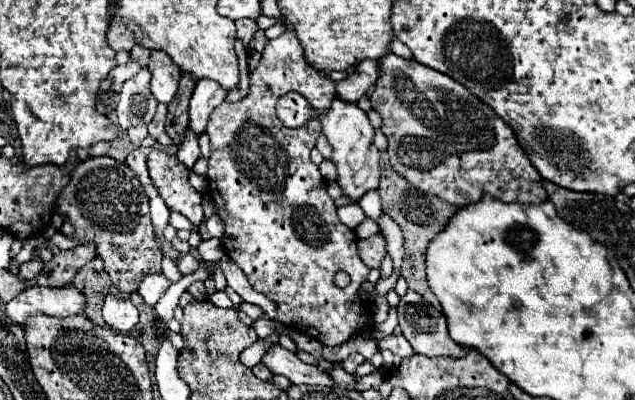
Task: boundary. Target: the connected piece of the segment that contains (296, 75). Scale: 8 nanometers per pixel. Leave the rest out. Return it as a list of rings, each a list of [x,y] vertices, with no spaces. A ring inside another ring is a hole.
[[[292,28],[280,38],[270,40],[264,48],[262,62],[250,72],[250,92],[238,102],[224,100],[212,112],[206,128],[212,146],[212,156],[208,158],[208,188],[218,206],[218,216],[226,224],[222,238],[226,254],[240,266],[250,286],[276,304],[276,320],[316,338],[324,346],[338,346],[350,340],[352,334],[370,326],[368,306],[364,306],[360,298],[360,284],[366,280],[370,268],[360,260],[356,248],[358,238],[354,230],[338,220],[336,204],[326,192],[326,180],[310,160],[310,150],[316,146],[322,132],[320,122],[310,122],[302,128],[286,128],[276,118],[274,106],[278,98],[290,90],[304,94],[304,98],[308,98],[312,106],[320,106],[320,110],[326,110],[336,96],[334,82],[330,78],[320,78],[306,62],[304,48]],[[340,270],[350,276],[346,288],[334,284],[334,276]]]

